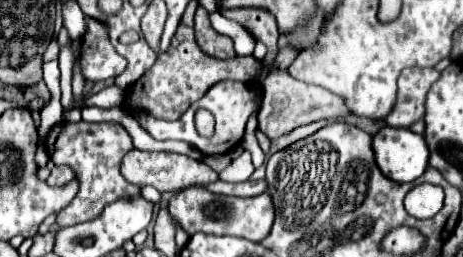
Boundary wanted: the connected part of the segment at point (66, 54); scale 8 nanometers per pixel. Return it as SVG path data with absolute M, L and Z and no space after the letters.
M72 42L60 48L59 52L59 68L61 72L60 89L61 104L64 109L70 110L75 108L72 97L72 75L73 75L73 52Z

